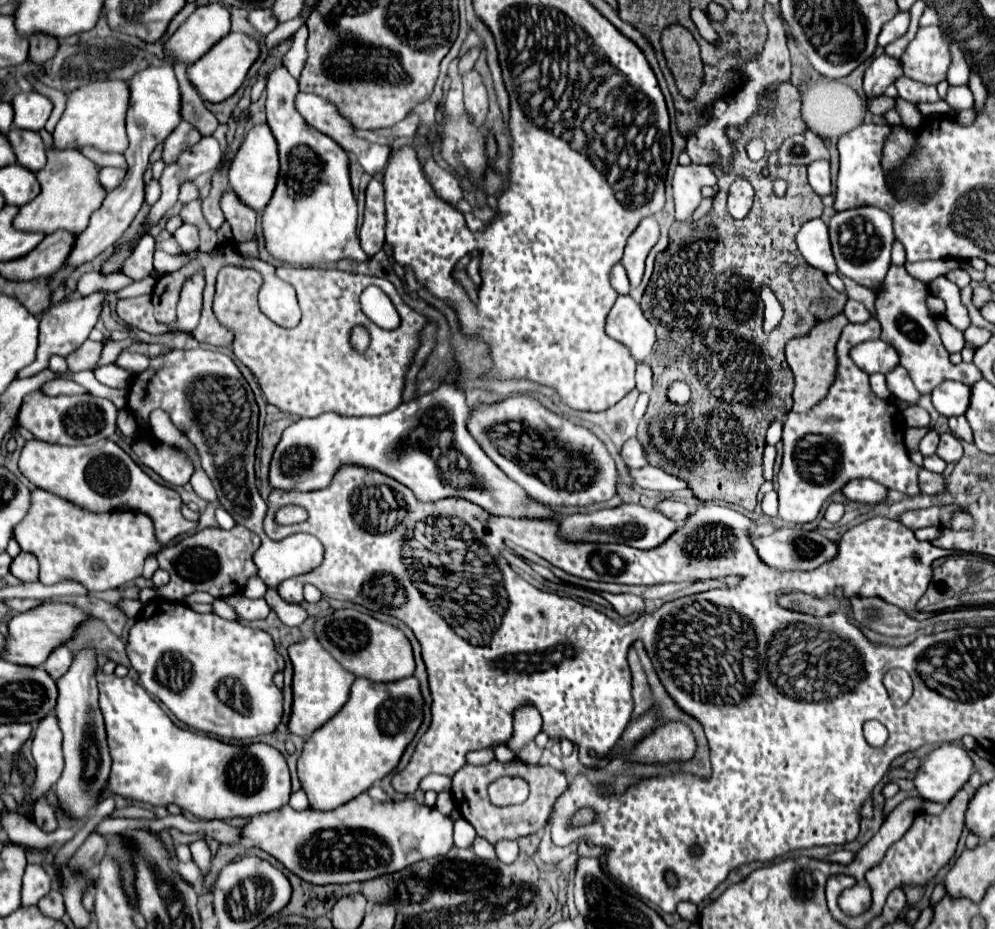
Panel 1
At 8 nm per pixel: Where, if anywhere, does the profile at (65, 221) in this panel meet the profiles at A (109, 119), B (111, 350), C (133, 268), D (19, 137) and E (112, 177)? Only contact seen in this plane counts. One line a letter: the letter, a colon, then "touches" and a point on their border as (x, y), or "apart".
A: touches (61, 149)
B: apart
C: apart
D: touches (46, 152)
E: touches (99, 182)

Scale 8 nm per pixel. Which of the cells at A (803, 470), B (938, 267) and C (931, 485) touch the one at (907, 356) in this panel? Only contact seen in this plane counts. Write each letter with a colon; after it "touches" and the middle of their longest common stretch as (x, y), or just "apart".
A: touches (879, 324)
B: touches (914, 277)
C: apart

